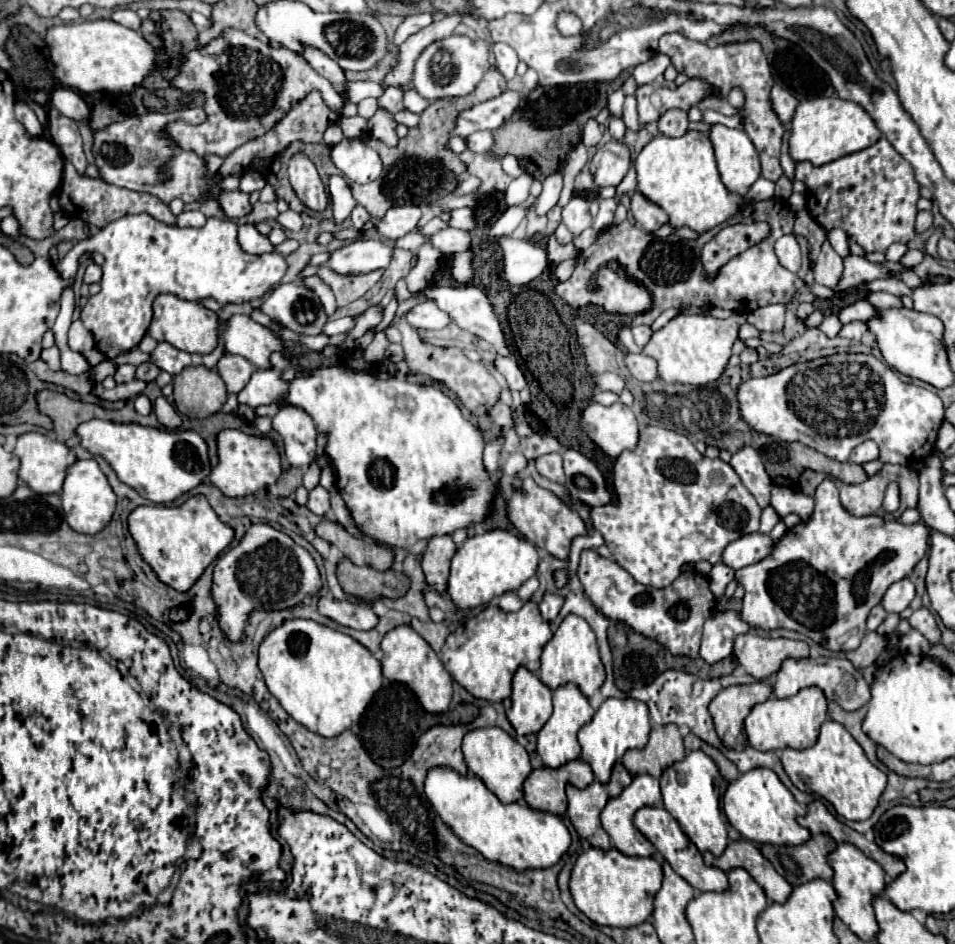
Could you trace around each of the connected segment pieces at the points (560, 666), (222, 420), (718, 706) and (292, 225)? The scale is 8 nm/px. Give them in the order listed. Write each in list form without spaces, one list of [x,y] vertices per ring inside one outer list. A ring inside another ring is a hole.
[[[569,614],[563,618],[561,626],[553,634],[553,638],[545,644],[543,654],[541,654],[541,670],[539,670],[539,680],[555,690],[557,686],[563,686],[565,682],[575,682],[581,692],[591,698],[595,690],[599,690],[605,682],[605,668],[599,658],[599,648],[595,640],[595,632],[591,626],[577,614]]]
[[[213,414],[211,418],[203,420],[203,440],[209,444],[211,458],[215,458],[215,446],[217,446],[217,434],[223,428],[239,428],[239,424],[249,424],[241,416],[235,414]]]
[[[753,682],[741,686],[729,686],[721,690],[709,704],[709,712],[715,722],[715,730],[727,748],[743,748],[737,742],[743,722],[755,704],[771,698],[773,688],[767,682]]]
[[[287,210],[287,212],[281,212],[279,214],[279,218],[277,218],[277,222],[283,226],[283,228],[287,228],[287,230],[293,230],[293,232],[297,232],[297,230],[301,230],[303,228],[303,222],[301,222],[301,216],[295,212],[295,210]]]

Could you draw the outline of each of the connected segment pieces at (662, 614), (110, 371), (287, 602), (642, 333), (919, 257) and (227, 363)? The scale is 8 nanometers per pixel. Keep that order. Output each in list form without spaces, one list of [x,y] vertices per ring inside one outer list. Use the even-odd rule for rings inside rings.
[[[585,550],[581,554],[577,576],[585,588],[585,594],[601,610],[603,616],[623,622],[635,632],[657,640],[675,656],[699,656],[703,622],[713,614],[717,604],[717,598],[709,590],[709,580],[699,572],[681,572],[671,586],[659,590],[635,582],[633,576],[613,558],[603,558],[595,550]]]
[[[103,360],[91,370],[91,374],[93,374],[95,382],[103,382],[107,376],[113,376],[115,370],[117,370],[117,364],[113,360]]]
[[[253,524],[245,538],[223,552],[213,572],[213,598],[221,630],[233,640],[243,640],[243,630],[251,610],[285,610],[293,608],[307,594],[321,588],[321,578],[313,556],[295,544],[285,532],[269,524]]]
[[[639,325],[633,328],[633,338],[635,338],[635,344],[639,348],[643,348],[647,342],[649,342],[653,332],[649,326]]]
[[[909,250],[909,252],[903,256],[901,264],[905,264],[907,268],[913,268],[913,266],[917,266],[919,262],[923,262],[923,258],[925,258],[925,252],[921,252],[921,250]]]
[[[225,354],[217,364],[217,372],[225,380],[227,392],[233,392],[233,394],[241,392],[241,388],[249,382],[249,378],[255,370],[257,368],[251,366],[245,358],[235,356],[235,354]]]

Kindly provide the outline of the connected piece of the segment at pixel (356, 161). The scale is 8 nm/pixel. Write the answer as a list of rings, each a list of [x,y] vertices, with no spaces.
[[[345,138],[337,146],[333,146],[331,158],[351,182],[367,184],[379,178],[379,154],[359,138]]]

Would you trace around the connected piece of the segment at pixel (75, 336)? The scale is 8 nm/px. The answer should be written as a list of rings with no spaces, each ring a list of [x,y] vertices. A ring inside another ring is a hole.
[[[75,320],[69,330],[69,348],[83,354],[83,352],[91,350],[93,346],[95,346],[95,340],[93,340],[91,332],[81,324],[81,320]]]

